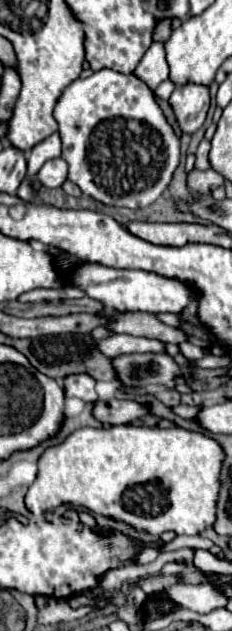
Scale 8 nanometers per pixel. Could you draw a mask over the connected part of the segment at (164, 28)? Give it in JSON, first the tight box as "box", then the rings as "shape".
{"box":[152,18,172,42],"shape":[[[164,18],[156,24],[152,40],[154,42],[166,42],[170,38],[170,34],[172,34],[172,18]]]}

